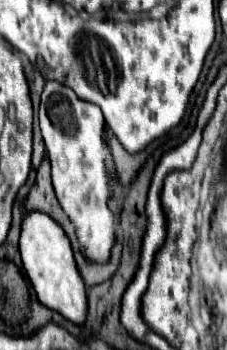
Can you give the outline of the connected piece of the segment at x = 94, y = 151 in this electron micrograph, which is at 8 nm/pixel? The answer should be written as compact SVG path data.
M48 80L40 104L40 128L52 164L52 182L56 198L76 226L82 252L92 262L106 262L110 258L110 248L116 234L116 214L112 214L106 206L110 194L108 178L114 168L112 156L102 142L102 110L96 104L84 102L74 96L72 88Z

